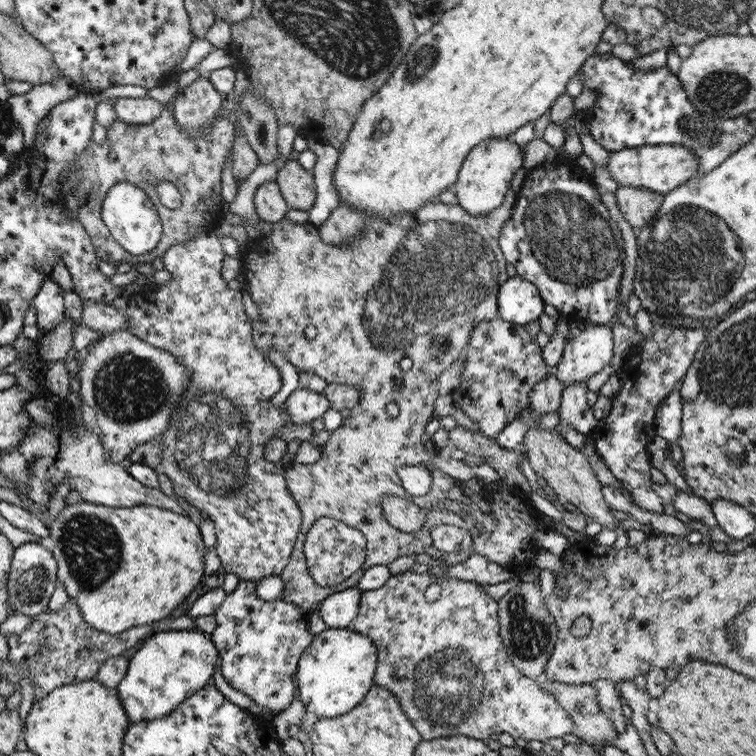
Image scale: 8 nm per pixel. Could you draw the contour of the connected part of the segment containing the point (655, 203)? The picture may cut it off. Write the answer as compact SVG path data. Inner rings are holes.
M620 186L615 196L622 216L636 231L654 220L664 202L664 195L638 186Z

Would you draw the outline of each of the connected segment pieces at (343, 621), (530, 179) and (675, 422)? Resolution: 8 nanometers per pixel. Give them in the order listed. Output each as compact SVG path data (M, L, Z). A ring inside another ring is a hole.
M347 588L326 597L320 603L320 616L327 628L349 628L360 612L360 598L363 590Z
M544 162L527 171L512 214L500 230L499 247L506 263L514 266L523 280L534 284L545 304L555 306L566 322L589 320L592 325L608 325L615 316L625 260L624 240L601 194L594 190L593 177L577 164Z
M674 390L668 399L661 402L654 419L657 435L677 444L678 437L682 433L681 418L684 413L682 399L681 394Z

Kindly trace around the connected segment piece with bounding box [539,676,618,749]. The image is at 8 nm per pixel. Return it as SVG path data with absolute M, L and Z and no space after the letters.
M542 676L539 681L541 688L544 689L546 693L550 693L550 695L554 696L554 699L558 701L558 705L566 709L568 715L572 717L572 721L574 721L573 734L576 735L576 737L597 749L612 746L612 742L618 737L618 734L615 732L616 728L614 728L612 721L602 712L596 689L594 689L590 683L579 685L568 684L553 681L552 679L546 678L546 676Z

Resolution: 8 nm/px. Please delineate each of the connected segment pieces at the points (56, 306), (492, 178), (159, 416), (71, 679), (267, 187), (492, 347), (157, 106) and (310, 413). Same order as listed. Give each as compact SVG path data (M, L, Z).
M46 278L36 299L33 300L38 325L43 333L49 333L62 321L65 314L63 291L52 278Z
M510 137L482 140L464 159L457 181L452 186L458 204L474 216L485 215L488 211L498 208L504 201L504 195L510 188L510 181L514 178L516 170L522 168L522 162L522 147L516 141L510 141Z
M127 330L104 333L100 338L90 342L84 350L80 350L82 357L82 373L80 374L80 395L83 402L96 412L96 432L102 432L106 457L112 463L122 463L128 459L132 451L143 442L158 438L168 426L170 417L174 415L181 395L190 381L190 370L170 354L154 345L146 344L138 336Z
M69 599L56 612L46 610L36 615L23 633L6 637L10 653L4 662L11 662L20 676L32 680L37 702L62 685L94 679L104 661L116 654L116 644L109 641L110 635L86 623L74 599Z
M276 181L261 184L254 194L255 210L262 221L275 223L290 209Z
M498 317L479 323L474 328L470 334L467 350L464 368L460 374L460 386L456 388L454 396L460 402L461 409L478 426L480 433L495 437L517 417L519 410L529 406L530 392L542 378L546 378L546 374L549 374L552 369L544 361L538 342L525 330L524 326L511 324Z
M151 97L119 98L114 103L114 112L118 121L125 123L146 124L158 118L165 105Z
M297 389L284 402L284 412L290 417L290 424L309 423L324 416L330 410L330 401L320 392L307 389Z

